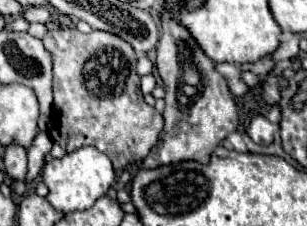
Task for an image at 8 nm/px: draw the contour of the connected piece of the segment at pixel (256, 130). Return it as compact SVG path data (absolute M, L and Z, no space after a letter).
M257 116L257 118L251 120L251 124L247 128L247 134L257 144L271 144L275 130L277 130L277 124L271 124L267 118Z

